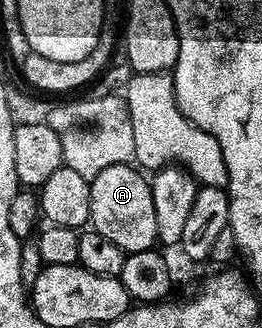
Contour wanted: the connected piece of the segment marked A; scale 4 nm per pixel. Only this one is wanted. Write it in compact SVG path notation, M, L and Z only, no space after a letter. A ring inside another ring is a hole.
M129 163L100 169L100 173L90 180L90 223L93 230L120 245L120 249L127 253L153 248L158 243L158 234L150 179L137 166Z

